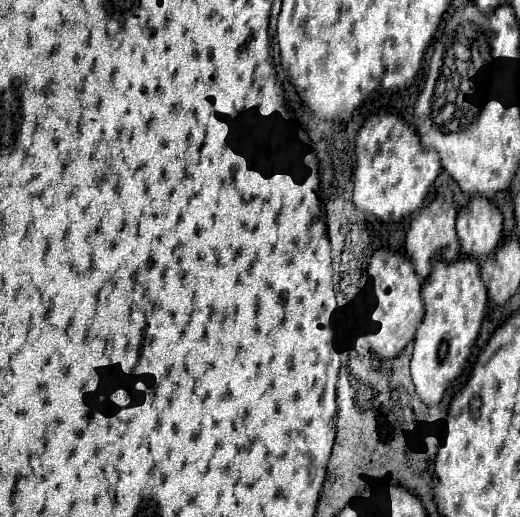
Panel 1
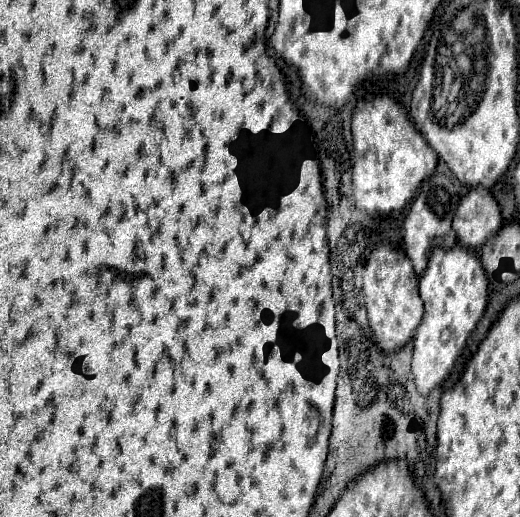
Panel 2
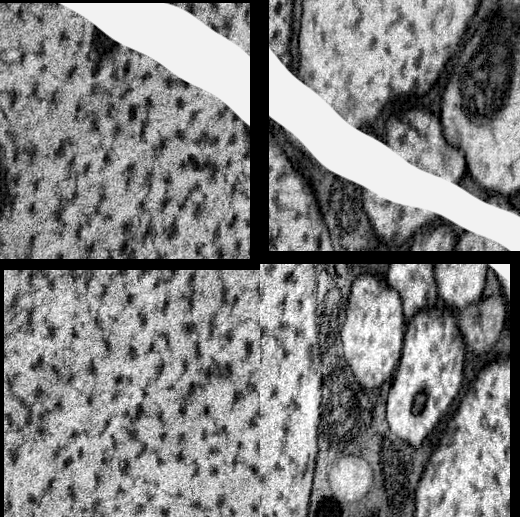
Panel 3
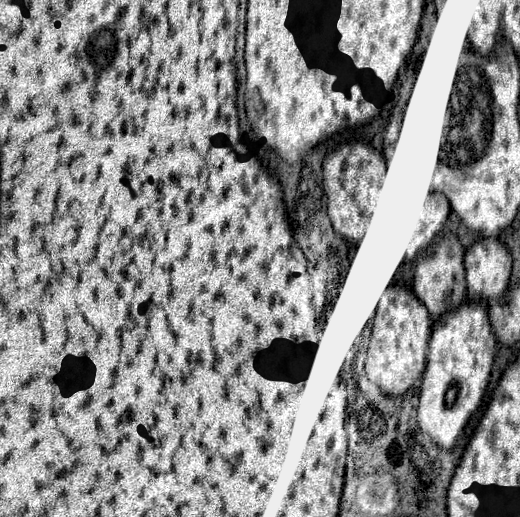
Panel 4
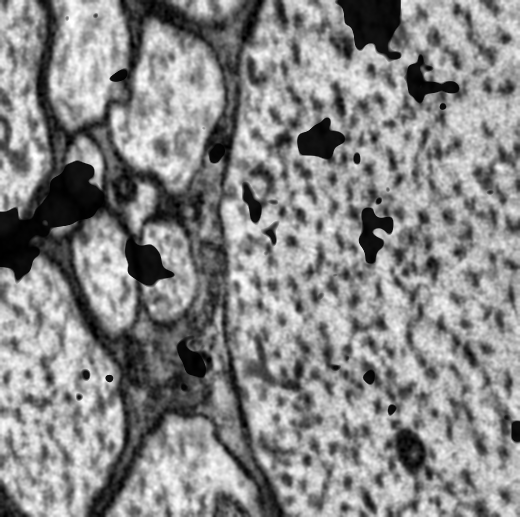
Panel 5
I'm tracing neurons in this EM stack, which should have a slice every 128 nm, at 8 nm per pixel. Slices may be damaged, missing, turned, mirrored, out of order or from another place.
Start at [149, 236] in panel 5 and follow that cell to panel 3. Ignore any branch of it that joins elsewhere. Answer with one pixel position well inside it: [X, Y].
[372, 339]

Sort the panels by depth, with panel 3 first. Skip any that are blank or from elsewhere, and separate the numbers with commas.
3, 4, 1, 2, 5

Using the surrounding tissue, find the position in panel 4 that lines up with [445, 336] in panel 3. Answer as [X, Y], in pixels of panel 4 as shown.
[474, 344]

